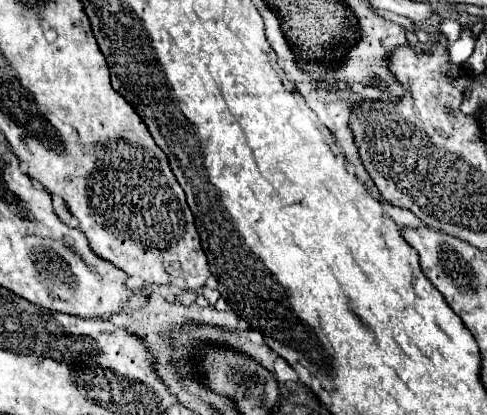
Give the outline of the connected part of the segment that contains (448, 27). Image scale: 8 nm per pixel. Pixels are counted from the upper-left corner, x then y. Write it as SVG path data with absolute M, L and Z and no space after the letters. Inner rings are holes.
M443 18L439 22L439 30L441 30L441 34L445 34L453 42L453 40L457 40L457 36L461 32L461 24L455 18Z

